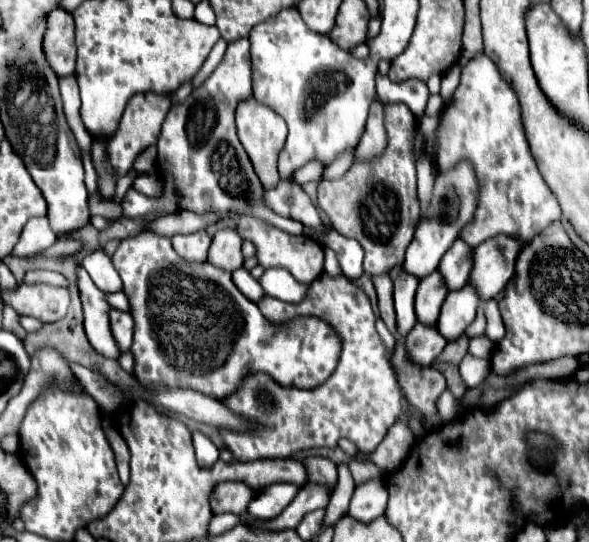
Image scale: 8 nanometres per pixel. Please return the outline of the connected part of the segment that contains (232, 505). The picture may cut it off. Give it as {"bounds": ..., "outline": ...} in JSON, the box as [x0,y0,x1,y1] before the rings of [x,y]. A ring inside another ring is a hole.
{"bounds":[211,482,253,516],"outline":[[[219,482],[211,492],[211,510],[213,514],[233,512],[241,516],[251,498],[253,490],[243,482]]]}

